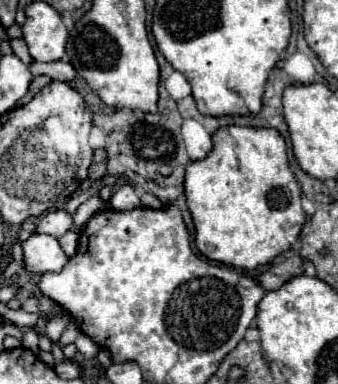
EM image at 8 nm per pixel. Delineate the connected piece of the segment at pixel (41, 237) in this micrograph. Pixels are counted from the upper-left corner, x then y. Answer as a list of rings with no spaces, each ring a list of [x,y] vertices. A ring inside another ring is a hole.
[[[32,234],[28,240],[20,242],[24,254],[24,268],[32,274],[58,272],[68,262],[58,240],[48,234]]]

